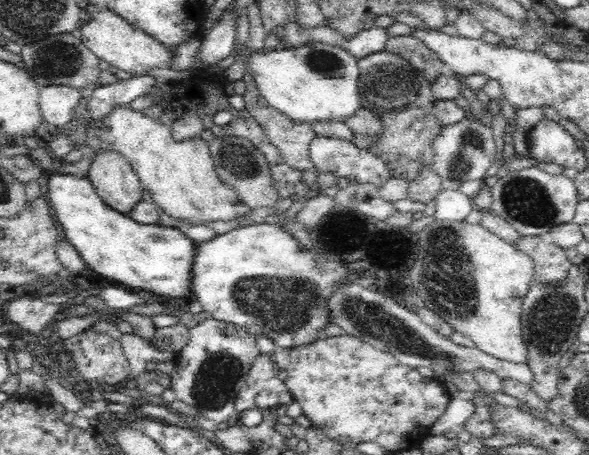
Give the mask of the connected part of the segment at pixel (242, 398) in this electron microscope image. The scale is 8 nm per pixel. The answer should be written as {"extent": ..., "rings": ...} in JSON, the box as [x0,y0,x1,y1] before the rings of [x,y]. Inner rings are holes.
{"extent":[235,353,294,414],"rings":[[[261,353],[255,360],[250,373],[248,373],[247,383],[243,390],[236,396],[235,406],[238,414],[248,409],[256,409],[256,396],[264,390],[276,392],[279,395],[279,405],[288,405],[294,399],[283,380],[277,376],[275,360],[270,353]]]}

